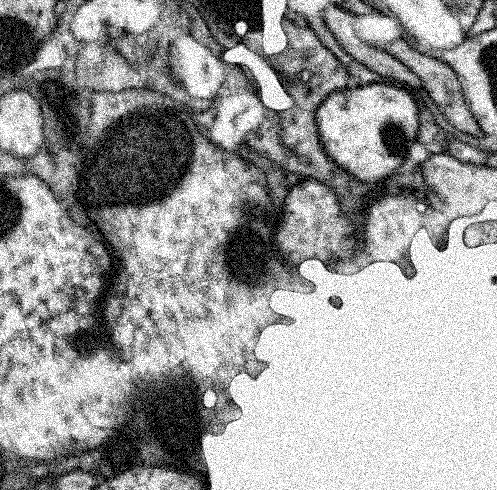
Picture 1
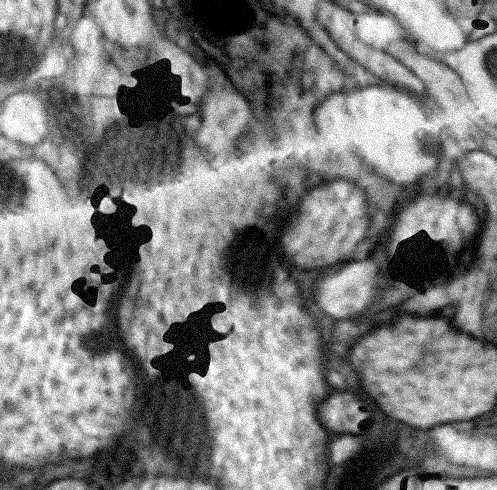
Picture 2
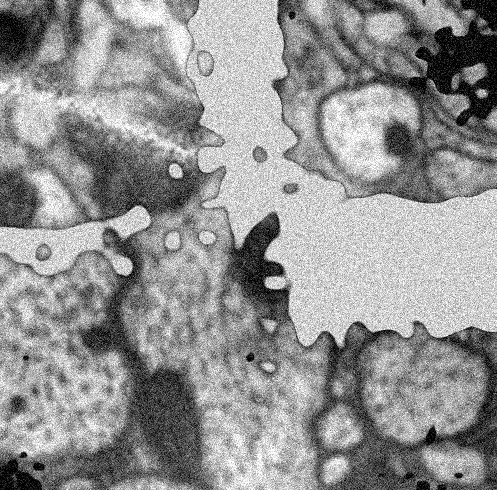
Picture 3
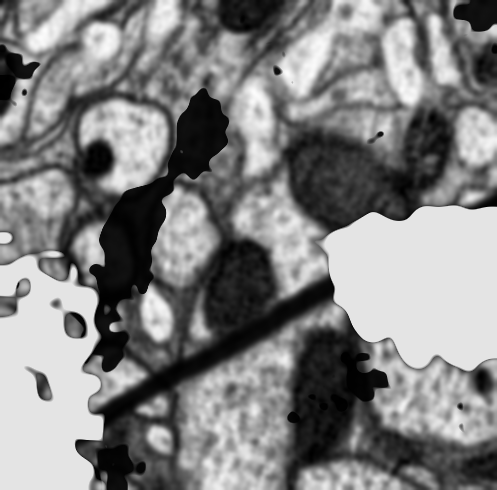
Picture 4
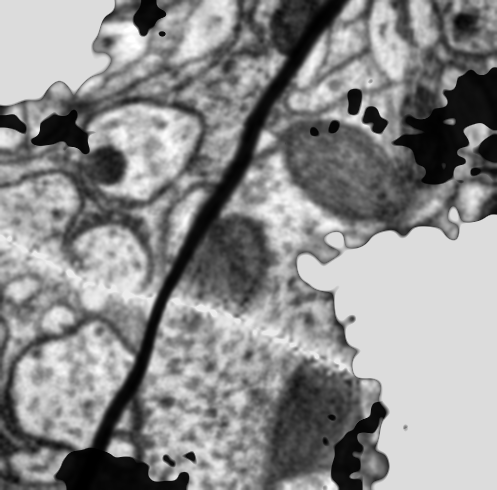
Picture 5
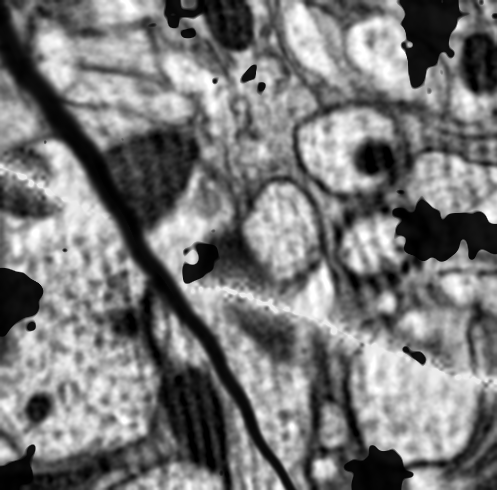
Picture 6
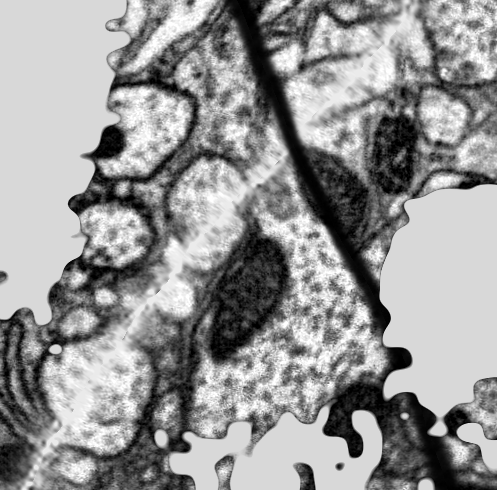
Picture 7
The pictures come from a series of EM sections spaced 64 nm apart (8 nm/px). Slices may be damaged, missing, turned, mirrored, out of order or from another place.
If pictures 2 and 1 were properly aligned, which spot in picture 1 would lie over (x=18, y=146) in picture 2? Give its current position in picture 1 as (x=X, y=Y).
(x=12, y=157)

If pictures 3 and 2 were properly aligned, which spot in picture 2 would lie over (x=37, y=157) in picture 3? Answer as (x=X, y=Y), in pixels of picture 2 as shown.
(x=27, y=148)

